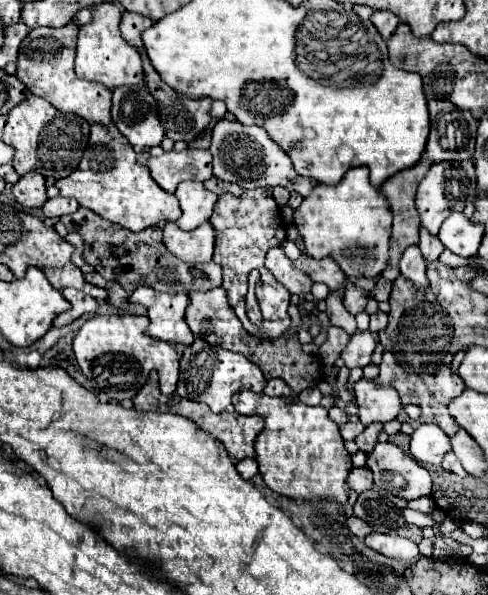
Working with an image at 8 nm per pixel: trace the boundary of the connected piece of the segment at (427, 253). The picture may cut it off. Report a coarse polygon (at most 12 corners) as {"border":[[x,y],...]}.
{"border":[[420,229],[420,251],[428,263],[444,251],[442,241]]}

